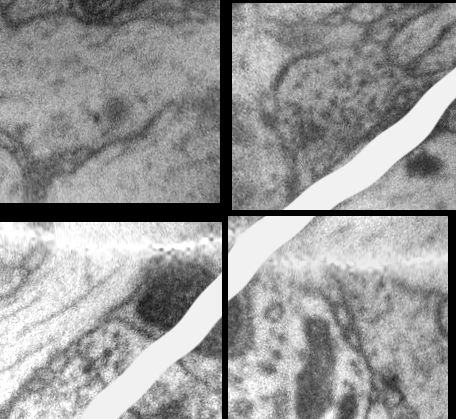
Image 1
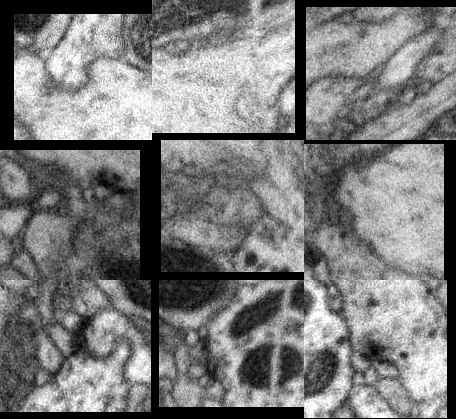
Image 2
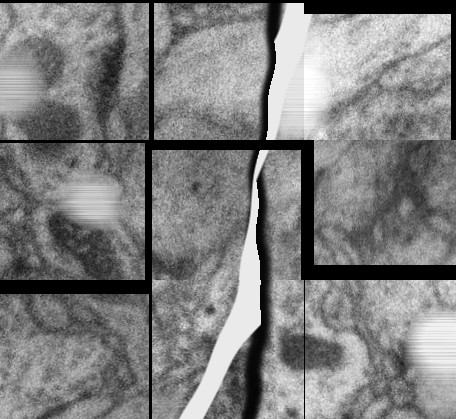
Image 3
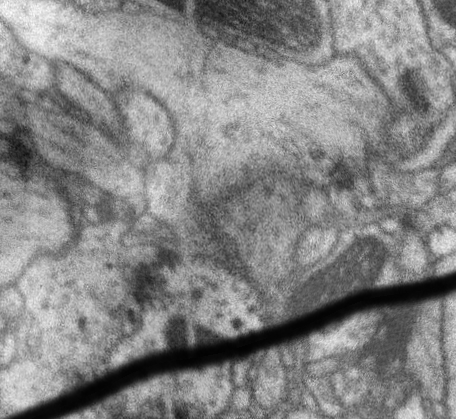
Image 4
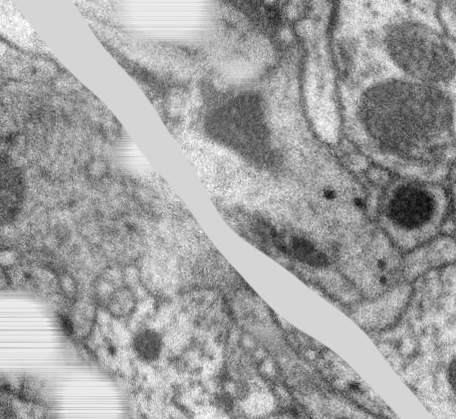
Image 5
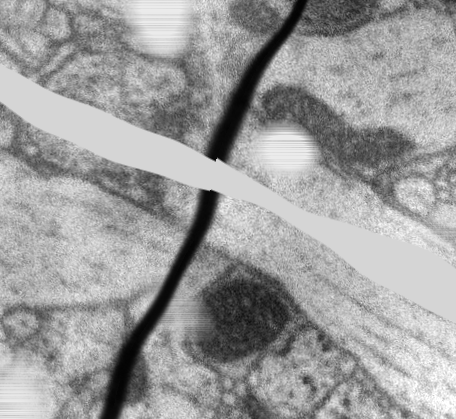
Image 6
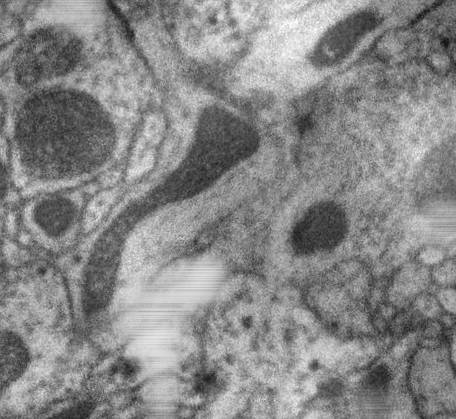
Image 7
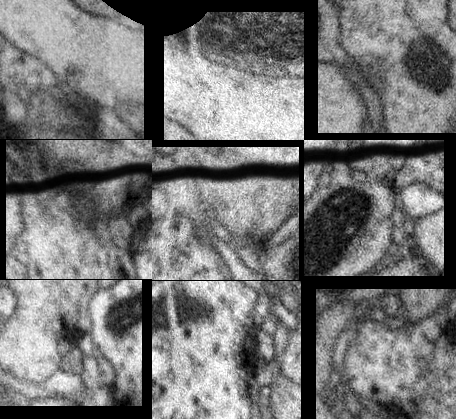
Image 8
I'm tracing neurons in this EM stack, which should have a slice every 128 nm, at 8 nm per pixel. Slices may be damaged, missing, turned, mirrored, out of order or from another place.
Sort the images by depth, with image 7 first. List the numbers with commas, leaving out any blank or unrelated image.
7, 5, 3, 8, 4, 2, 1, 6

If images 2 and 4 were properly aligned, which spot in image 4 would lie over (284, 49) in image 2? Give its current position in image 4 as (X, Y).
(162, 54)

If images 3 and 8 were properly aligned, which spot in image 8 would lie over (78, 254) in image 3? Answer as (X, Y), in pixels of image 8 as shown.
(352, 233)

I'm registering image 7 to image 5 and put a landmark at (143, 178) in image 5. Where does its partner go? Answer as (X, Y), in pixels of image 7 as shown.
(300, 165)

